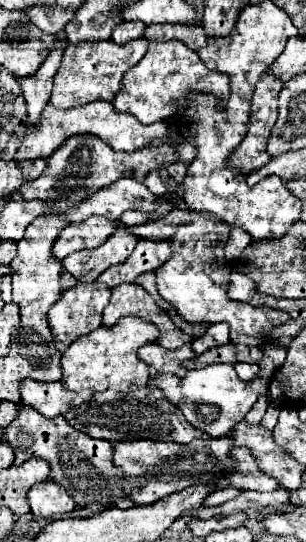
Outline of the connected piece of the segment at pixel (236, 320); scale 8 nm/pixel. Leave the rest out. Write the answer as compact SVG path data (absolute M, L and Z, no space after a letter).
M176 205L162 215L160 219L130 227L130 233L136 237L146 239L168 239L174 243L172 257L156 269L156 283L158 293L170 301L176 311L190 323L196 321L208 321L208 323L228 323L230 325L230 341L234 345L256 345L262 347L266 343L266 337L270 337L270 331L290 319L286 311L270 309L270 307L254 307L240 301L230 301L228 297L228 285L230 285L231 263L224 257L224 245L230 235L230 225L224 221L178 209Z

